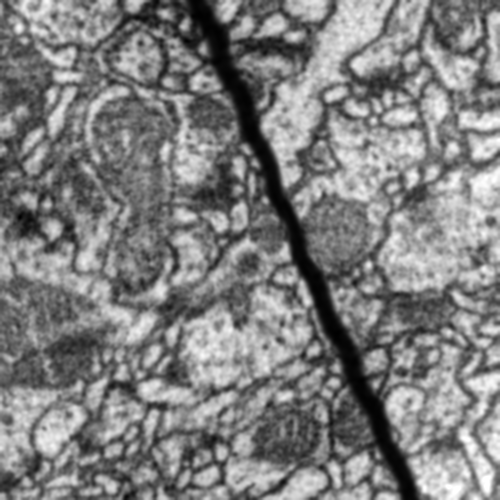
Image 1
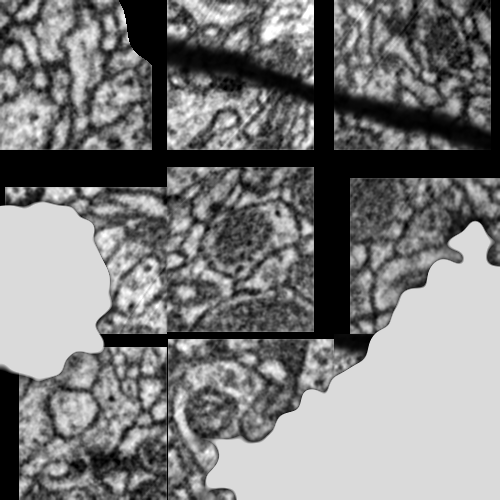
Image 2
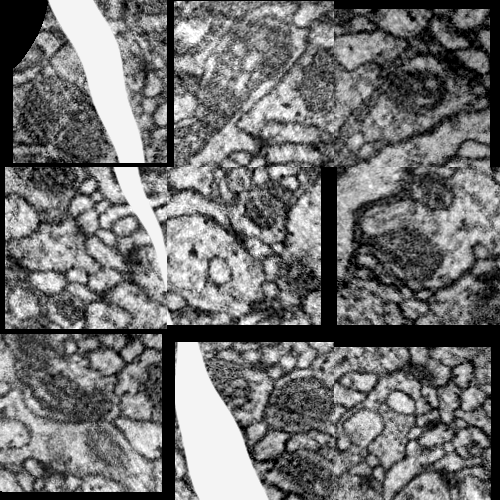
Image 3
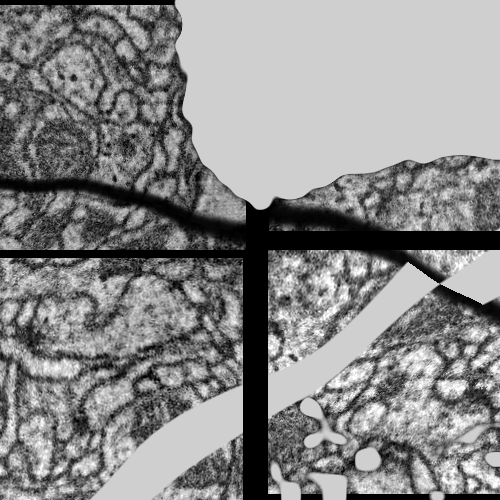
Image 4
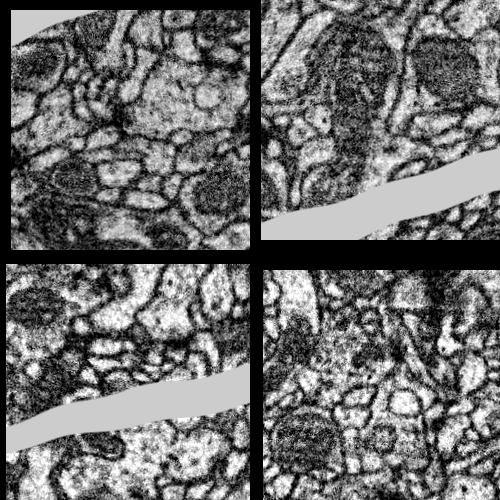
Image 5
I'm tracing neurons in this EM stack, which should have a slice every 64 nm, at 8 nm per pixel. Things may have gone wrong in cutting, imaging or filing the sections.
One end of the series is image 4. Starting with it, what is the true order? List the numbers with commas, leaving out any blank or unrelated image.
4, 1, 3, 5, 2

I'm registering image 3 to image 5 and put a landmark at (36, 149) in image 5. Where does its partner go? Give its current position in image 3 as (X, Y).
(41, 265)

